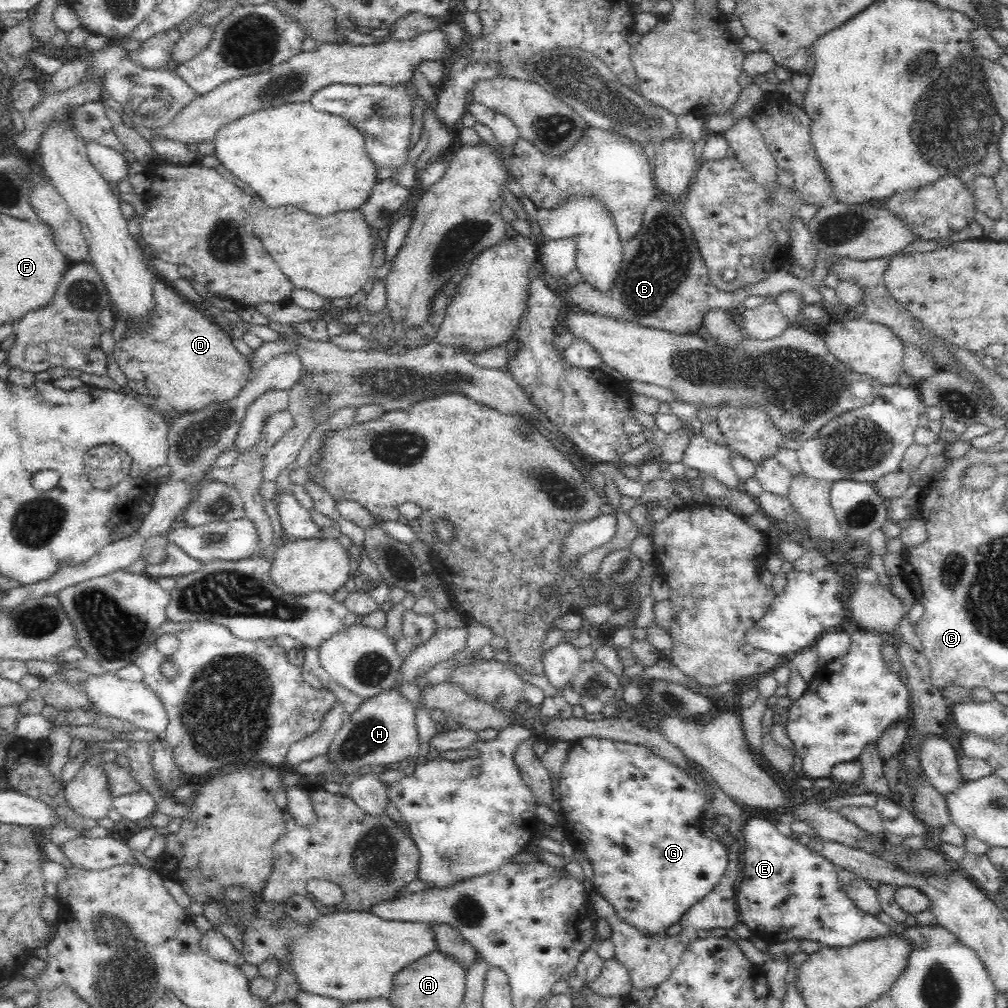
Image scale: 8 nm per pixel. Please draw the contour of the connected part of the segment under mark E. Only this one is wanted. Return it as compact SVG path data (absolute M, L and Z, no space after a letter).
M751 817L743 832L742 877L737 887L737 911L752 935L766 940L770 945L797 937L803 940L818 940L821 945L826 946L850 946L860 940L892 932L878 917L858 909L846 895L843 889L845 885L838 884L838 870L830 860L800 844L795 836L780 834L774 822L760 817Z

